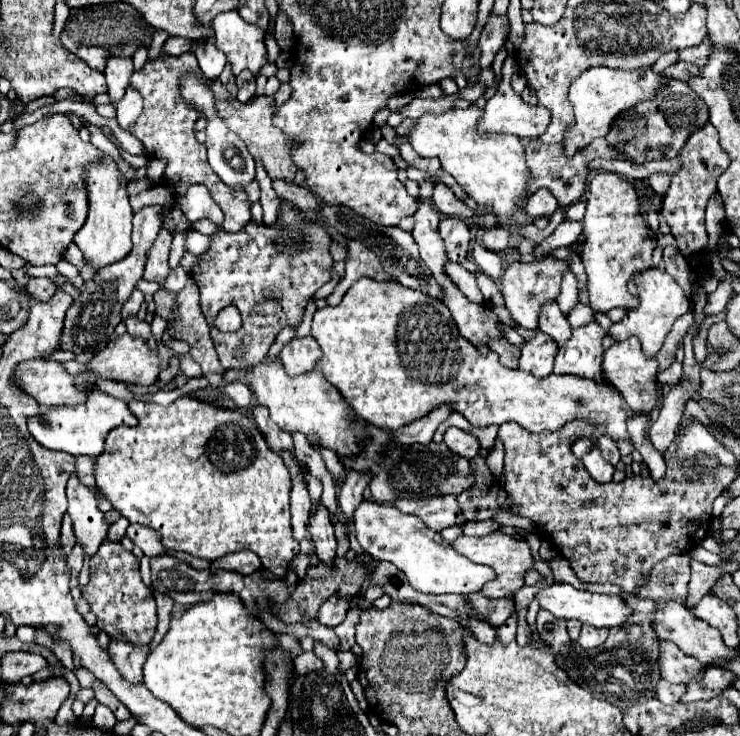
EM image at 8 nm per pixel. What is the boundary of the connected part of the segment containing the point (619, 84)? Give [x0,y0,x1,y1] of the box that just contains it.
[563,66,667,154]

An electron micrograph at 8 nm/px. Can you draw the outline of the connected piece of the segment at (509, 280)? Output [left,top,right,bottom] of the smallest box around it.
[501,256,569,330]

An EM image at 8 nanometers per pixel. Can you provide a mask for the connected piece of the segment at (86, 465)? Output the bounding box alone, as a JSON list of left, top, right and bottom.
[77,456,101,496]

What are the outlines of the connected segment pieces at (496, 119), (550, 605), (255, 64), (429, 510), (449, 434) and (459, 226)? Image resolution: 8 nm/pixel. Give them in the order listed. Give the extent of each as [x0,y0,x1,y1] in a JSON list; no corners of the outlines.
[[479,56,551,138],[535,584,633,628],[211,12,267,76],[393,496,467,532],[443,428,479,458],[439,218,469,262]]

